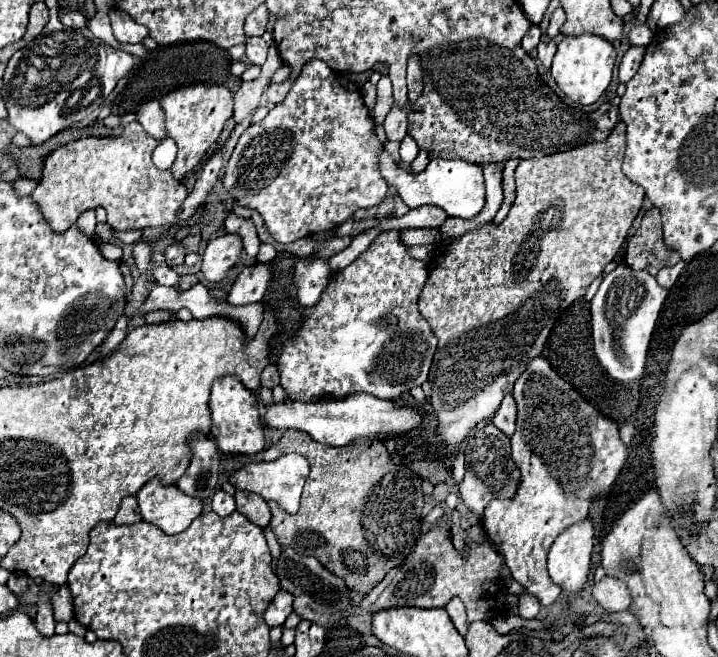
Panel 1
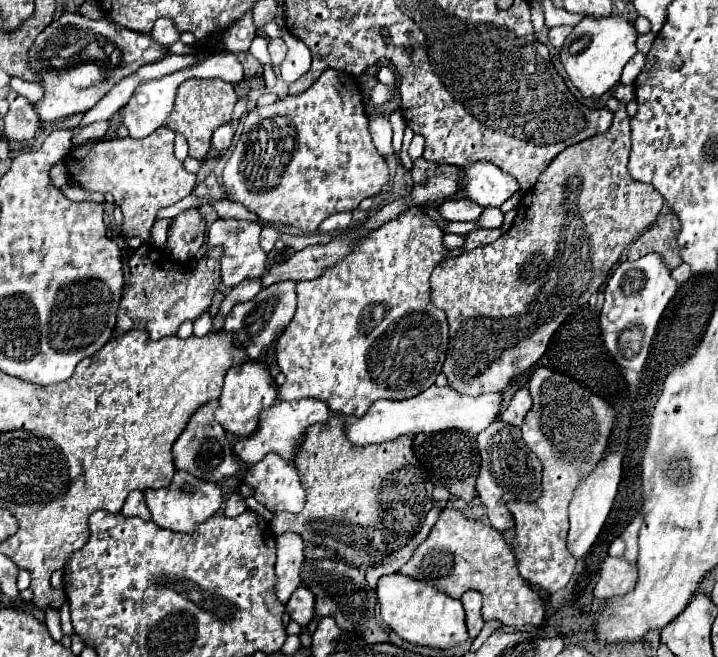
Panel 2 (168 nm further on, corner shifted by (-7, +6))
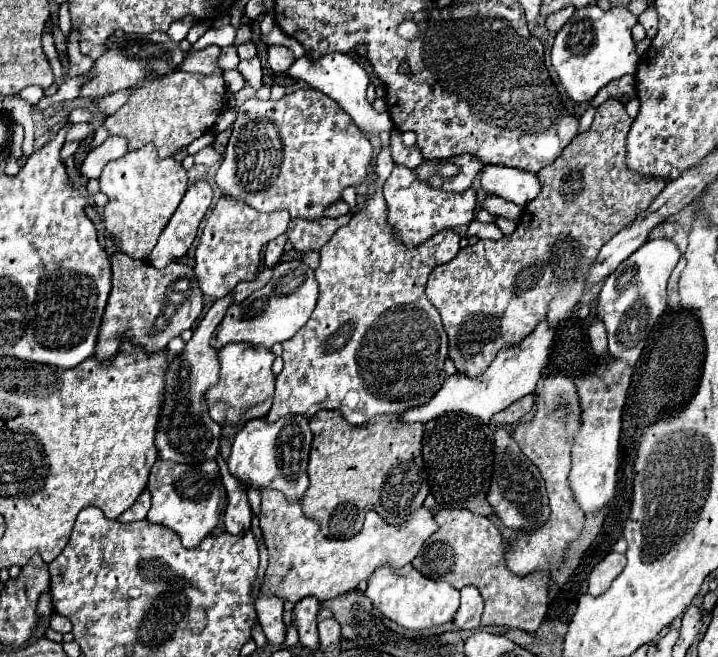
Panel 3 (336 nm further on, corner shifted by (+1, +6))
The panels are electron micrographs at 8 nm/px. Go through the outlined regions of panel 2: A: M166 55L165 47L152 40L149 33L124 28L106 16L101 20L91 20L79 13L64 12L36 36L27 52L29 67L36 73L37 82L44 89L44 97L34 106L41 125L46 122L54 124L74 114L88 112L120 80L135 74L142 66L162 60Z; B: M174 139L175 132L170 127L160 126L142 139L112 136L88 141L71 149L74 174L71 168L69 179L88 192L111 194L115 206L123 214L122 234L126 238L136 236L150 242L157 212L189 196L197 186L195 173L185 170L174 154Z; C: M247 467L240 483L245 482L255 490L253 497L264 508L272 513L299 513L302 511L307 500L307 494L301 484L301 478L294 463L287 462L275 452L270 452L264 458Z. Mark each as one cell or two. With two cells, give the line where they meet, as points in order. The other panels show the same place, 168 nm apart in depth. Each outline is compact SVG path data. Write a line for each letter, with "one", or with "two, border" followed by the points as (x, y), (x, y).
A: one
B: one
C: one

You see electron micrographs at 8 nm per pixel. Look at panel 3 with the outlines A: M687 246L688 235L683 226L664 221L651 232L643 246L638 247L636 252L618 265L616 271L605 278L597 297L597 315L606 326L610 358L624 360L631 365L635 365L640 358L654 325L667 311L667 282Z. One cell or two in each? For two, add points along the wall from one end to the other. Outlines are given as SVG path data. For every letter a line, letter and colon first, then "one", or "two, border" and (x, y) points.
A: two, border (649, 239), (658, 237), (671, 238), (682, 253)

